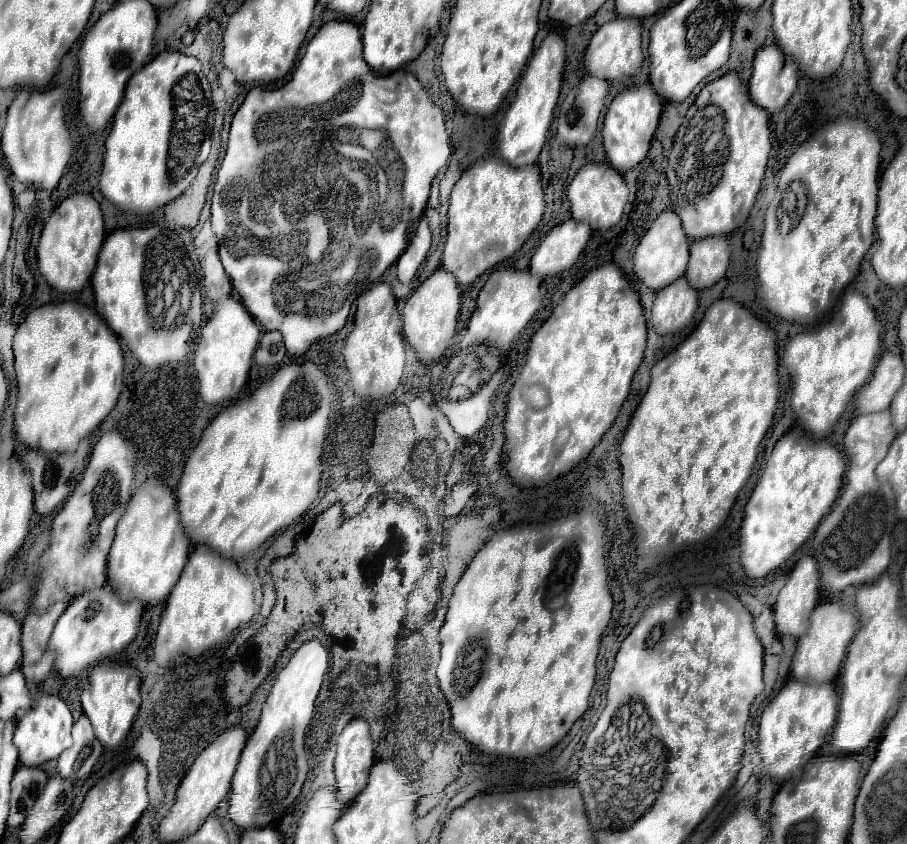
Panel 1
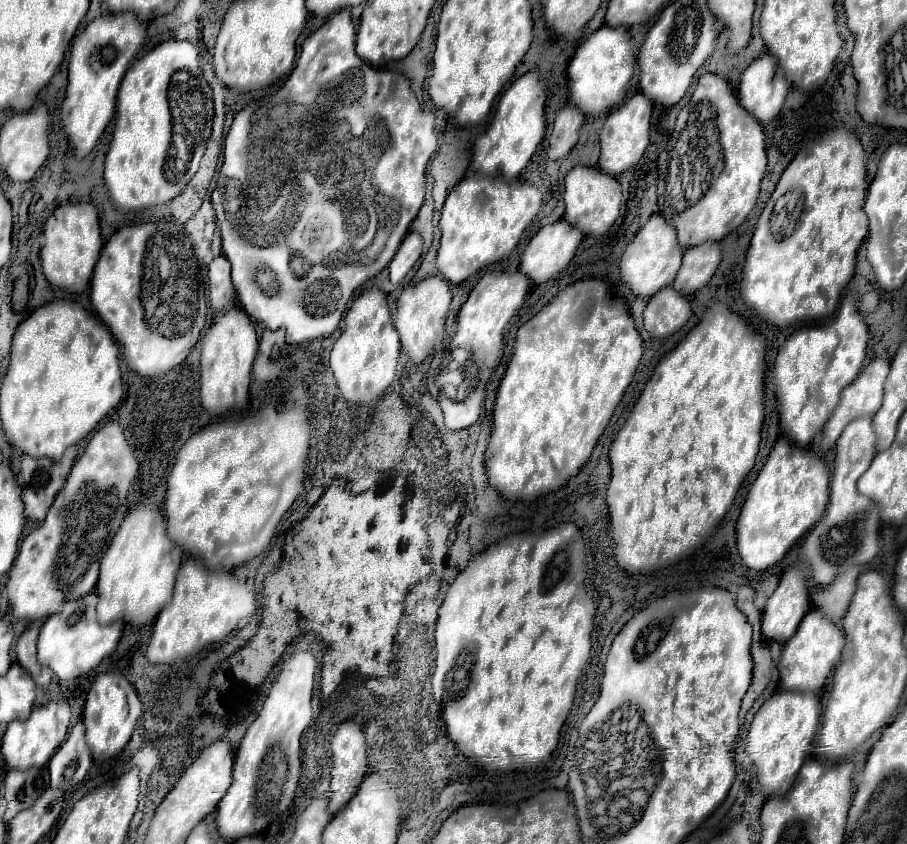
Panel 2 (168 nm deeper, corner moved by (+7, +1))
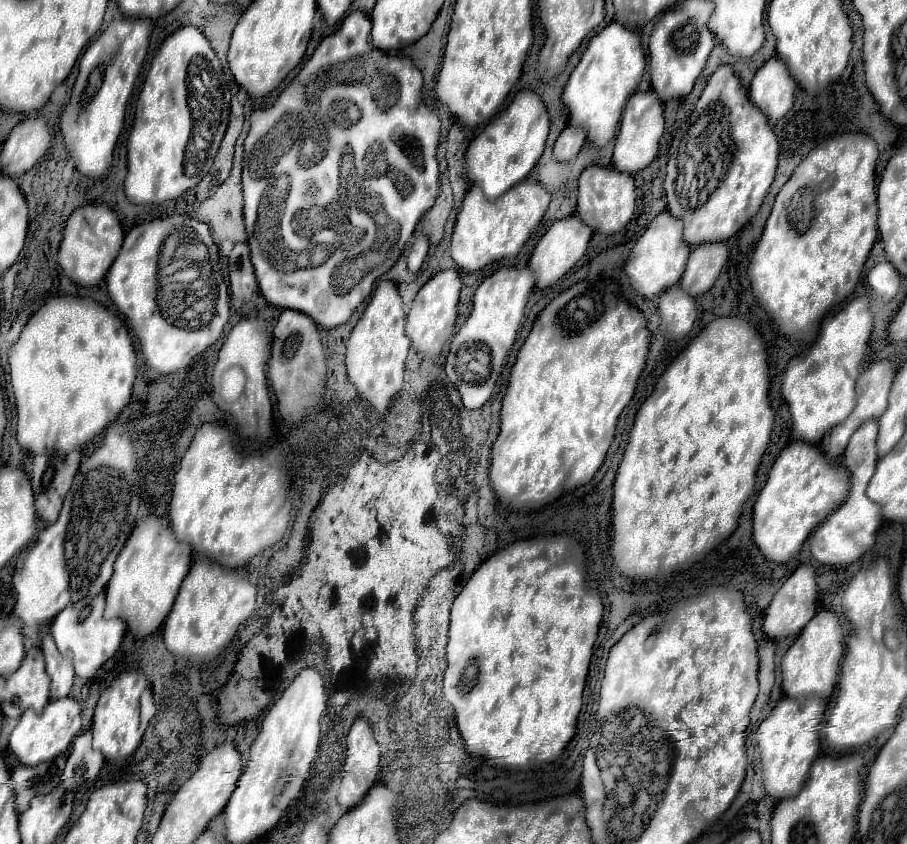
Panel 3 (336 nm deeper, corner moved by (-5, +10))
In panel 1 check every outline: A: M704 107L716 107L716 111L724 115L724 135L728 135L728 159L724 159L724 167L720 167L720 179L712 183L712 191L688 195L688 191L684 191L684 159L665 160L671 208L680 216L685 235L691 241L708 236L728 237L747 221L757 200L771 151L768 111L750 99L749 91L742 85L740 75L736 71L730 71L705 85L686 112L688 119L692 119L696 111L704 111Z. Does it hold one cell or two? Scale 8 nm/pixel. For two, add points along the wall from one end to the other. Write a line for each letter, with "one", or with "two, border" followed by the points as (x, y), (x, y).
A: one

